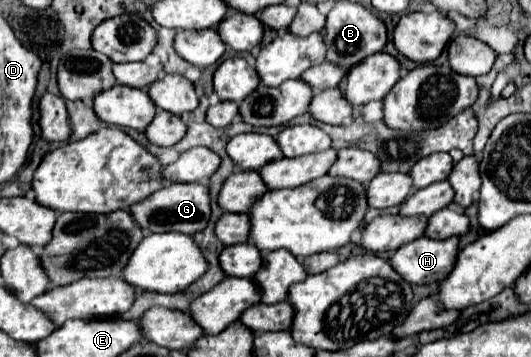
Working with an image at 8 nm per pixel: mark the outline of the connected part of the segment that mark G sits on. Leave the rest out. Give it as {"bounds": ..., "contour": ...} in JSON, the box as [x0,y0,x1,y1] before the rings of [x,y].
{"bounds":[132,182,210,234],"contour":[[[194,182],[194,184],[170,184],[158,192],[154,192],[150,198],[134,204],[132,216],[136,222],[142,226],[144,234],[154,234],[154,232],[184,232],[184,234],[194,234],[202,232],[202,228],[208,226],[210,220],[210,190],[206,184]]]}

